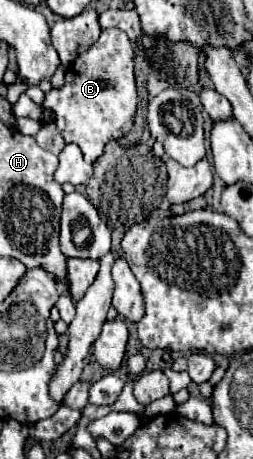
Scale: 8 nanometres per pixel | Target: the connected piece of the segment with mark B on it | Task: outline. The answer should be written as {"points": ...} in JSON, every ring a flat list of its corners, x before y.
{"points":[[107,28,99,40,69,66,65,84,45,94,43,106,53,110,57,130,65,144,77,144,89,164,101,156,109,140,121,140,133,128,137,106,133,58,135,50,127,34,119,28]]}

